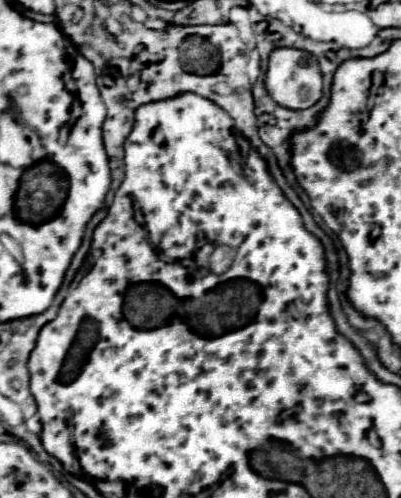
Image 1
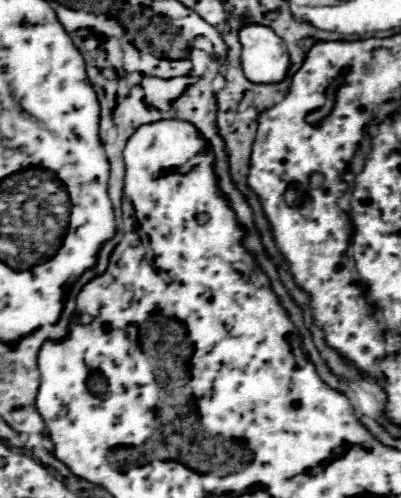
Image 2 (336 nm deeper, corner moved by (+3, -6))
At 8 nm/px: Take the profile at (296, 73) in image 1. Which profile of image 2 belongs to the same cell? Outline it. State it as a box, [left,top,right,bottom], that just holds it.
[238,23,290,83]

